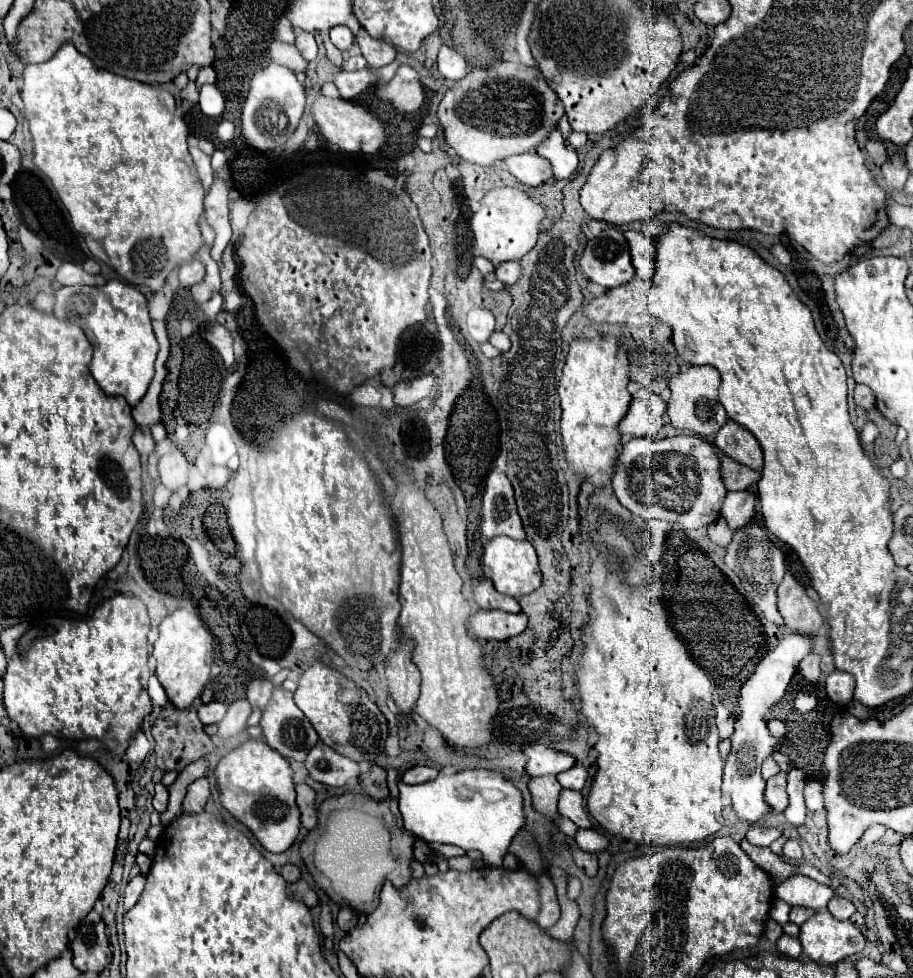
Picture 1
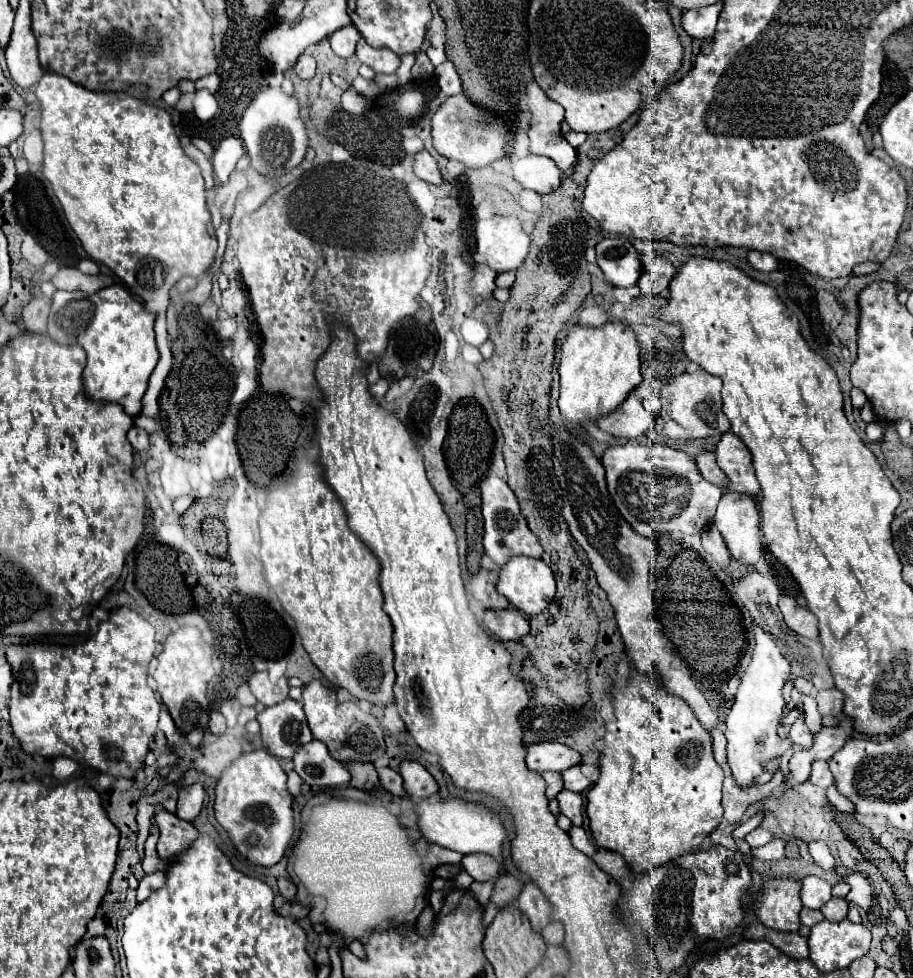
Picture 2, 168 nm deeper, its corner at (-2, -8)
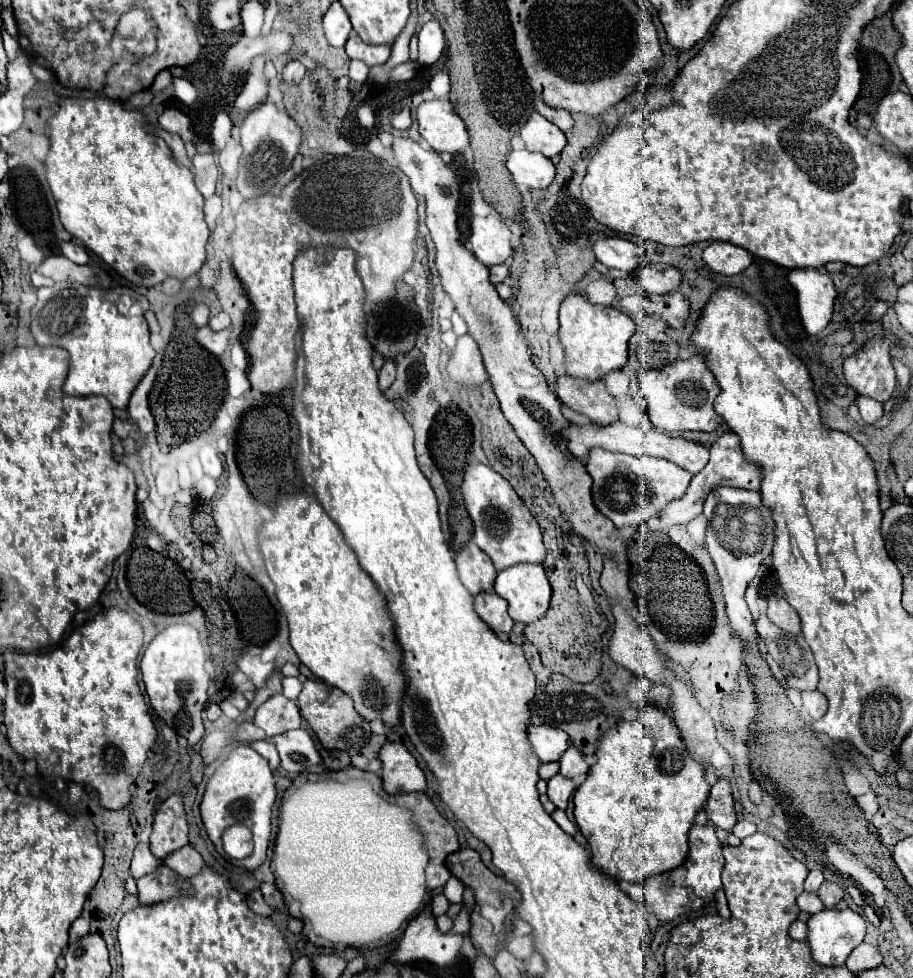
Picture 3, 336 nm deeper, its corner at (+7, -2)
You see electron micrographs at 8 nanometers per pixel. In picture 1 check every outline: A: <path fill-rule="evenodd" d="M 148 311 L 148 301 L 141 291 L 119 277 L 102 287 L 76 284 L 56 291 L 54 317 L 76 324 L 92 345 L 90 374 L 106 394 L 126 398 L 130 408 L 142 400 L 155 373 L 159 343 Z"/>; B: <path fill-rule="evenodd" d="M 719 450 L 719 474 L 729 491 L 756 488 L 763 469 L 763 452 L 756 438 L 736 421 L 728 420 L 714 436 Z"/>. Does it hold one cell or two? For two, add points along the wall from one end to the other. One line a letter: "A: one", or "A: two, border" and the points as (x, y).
A: one
B: two, border (719, 452), (721, 451), (737, 462), (759, 473)

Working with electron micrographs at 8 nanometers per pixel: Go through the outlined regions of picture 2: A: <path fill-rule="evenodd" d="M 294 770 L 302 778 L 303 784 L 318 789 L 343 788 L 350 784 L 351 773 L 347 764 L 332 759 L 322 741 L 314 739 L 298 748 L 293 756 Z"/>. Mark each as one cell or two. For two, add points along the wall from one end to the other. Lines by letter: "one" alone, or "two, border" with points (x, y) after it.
A: one

